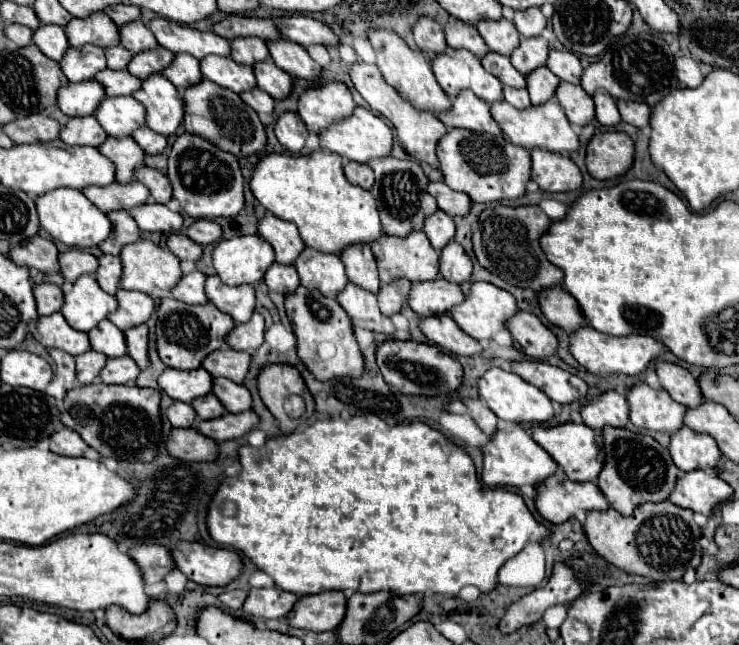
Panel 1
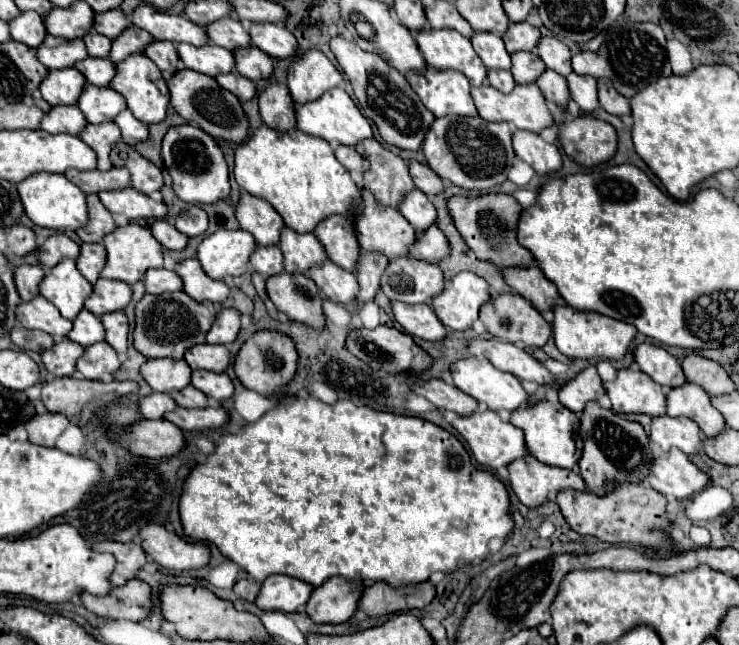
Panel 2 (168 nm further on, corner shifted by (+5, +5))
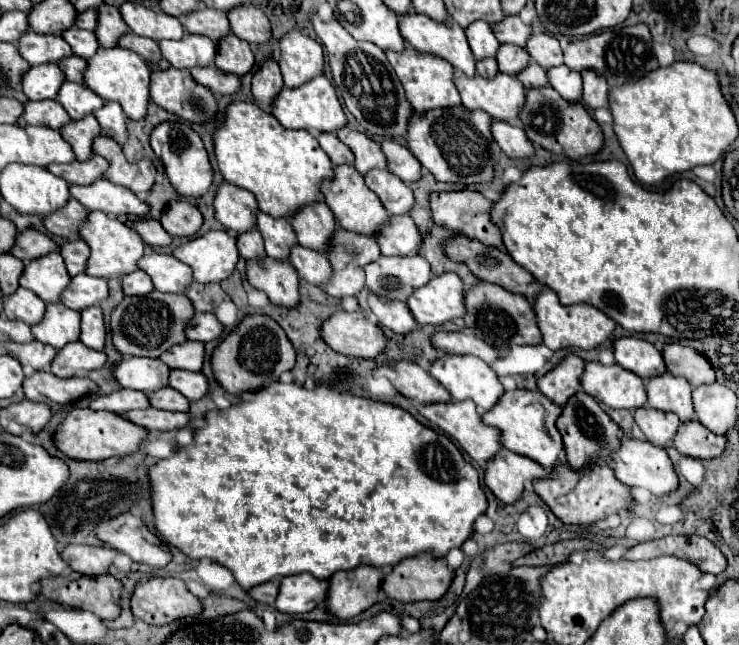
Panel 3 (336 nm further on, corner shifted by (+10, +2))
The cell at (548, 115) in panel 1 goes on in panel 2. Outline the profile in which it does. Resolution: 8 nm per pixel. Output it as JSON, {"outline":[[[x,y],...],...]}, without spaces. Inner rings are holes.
{"outline":[[[483,84],[479,88],[473,86],[471,92],[473,92],[471,96],[475,100],[479,116],[487,122],[511,122],[517,130],[527,130],[527,132],[535,132],[535,134],[539,134],[541,130],[555,124],[553,114],[547,108],[545,96],[541,96],[541,90],[537,88],[537,84],[527,84],[527,86],[517,84],[511,94],[501,94],[497,88],[493,88],[489,84]]]}

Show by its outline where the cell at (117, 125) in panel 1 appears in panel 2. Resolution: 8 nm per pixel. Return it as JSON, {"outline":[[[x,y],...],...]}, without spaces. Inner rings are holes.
{"outline":[[[87,86],[83,94],[79,96],[79,108],[85,114],[85,118],[93,124],[113,122],[121,110],[127,108],[125,98],[113,90],[113,88],[99,88],[99,86]]]}

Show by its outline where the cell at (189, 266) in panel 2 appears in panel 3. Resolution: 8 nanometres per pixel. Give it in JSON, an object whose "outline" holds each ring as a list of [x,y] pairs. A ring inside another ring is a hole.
{"outline":[[[152,251],[144,255],[138,267],[150,275],[154,287],[162,293],[184,293],[186,285],[192,283],[192,271],[172,255]]]}

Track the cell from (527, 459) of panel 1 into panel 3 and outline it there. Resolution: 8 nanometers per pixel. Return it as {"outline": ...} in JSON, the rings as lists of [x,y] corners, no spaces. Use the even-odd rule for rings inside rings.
{"outline":[[[448,401],[448,403],[428,403],[428,405],[420,405],[418,413],[424,415],[432,425],[440,427],[444,433],[448,433],[452,439],[458,441],[458,445],[478,463],[478,465],[486,465],[488,459],[492,459],[496,455],[496,451],[500,449],[500,431],[494,427],[488,427],[480,421],[480,415],[476,413],[476,405],[472,401]]]}

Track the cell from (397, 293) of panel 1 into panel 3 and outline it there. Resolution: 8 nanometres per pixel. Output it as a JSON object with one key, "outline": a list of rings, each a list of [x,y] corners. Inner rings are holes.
{"outline":[[[338,223],[336,229],[328,241],[328,251],[326,251],[328,261],[332,263],[332,279],[328,283],[322,283],[320,289],[328,293],[330,297],[344,297],[344,295],[356,295],[364,287],[364,267],[380,257],[380,247],[376,239],[368,239],[368,235],[352,235],[352,231],[344,231]]]}

